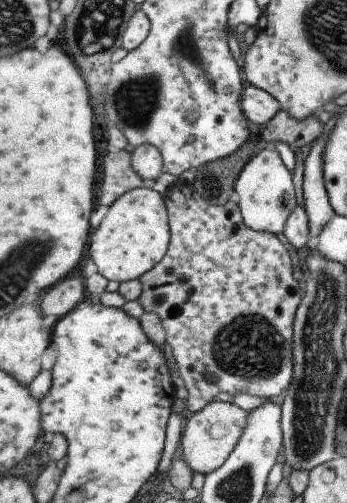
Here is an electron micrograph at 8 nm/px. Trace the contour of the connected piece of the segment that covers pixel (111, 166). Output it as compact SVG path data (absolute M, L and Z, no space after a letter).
M110 150L104 157L101 171L99 203L111 207L123 194L135 188L143 188L143 185L143 177L133 167L132 153Z

